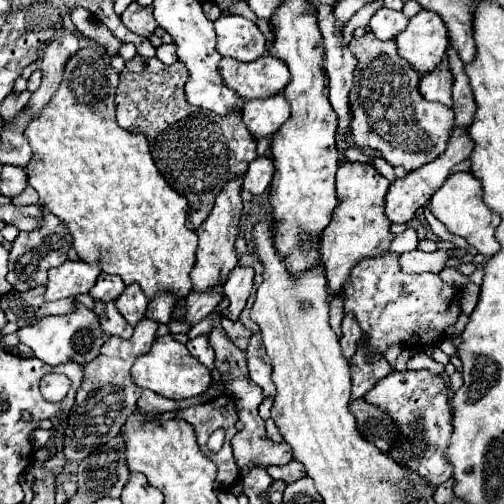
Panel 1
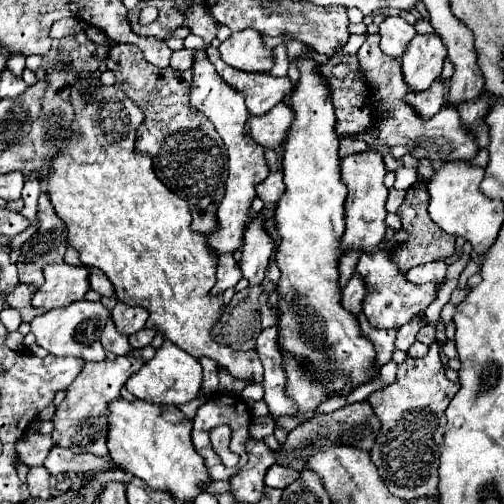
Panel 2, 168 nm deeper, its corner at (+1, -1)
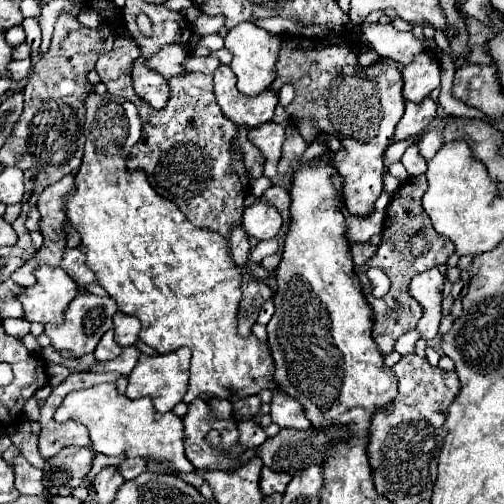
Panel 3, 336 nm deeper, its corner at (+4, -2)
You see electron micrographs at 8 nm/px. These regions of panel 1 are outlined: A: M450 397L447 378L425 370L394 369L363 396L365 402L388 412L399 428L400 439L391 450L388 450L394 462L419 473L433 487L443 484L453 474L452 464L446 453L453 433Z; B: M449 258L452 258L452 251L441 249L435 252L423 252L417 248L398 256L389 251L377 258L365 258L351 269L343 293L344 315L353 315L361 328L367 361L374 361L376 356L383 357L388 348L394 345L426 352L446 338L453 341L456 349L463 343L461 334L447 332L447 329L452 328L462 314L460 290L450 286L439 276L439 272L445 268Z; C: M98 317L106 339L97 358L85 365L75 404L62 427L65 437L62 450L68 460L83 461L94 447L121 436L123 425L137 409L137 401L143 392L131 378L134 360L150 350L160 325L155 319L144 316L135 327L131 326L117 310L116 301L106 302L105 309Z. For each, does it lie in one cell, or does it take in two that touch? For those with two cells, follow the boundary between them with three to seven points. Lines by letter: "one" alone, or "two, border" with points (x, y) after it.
A: one
B: two, border (397, 256), (398, 265), (405, 272), (433, 271), (438, 273)
C: two, border (134, 327), (129, 337), (121, 337), (114, 334), (106, 335)

